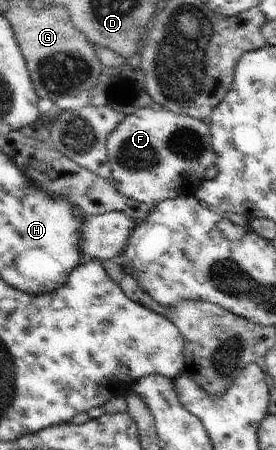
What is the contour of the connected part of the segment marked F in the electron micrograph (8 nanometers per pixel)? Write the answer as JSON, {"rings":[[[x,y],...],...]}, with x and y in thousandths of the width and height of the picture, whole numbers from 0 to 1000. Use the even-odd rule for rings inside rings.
{"rings":[[[533,236],[457,256],[395,298],[384,331],[388,356],[402,367],[399,393],[417,418],[446,436],[558,460],[594,444],[634,444],[659,436],[707,438],[707,427],[743,402],[743,382],[757,378],[757,369],[783,364],[783,338],[772,333],[750,269],[591,238],[558,242]]]}

